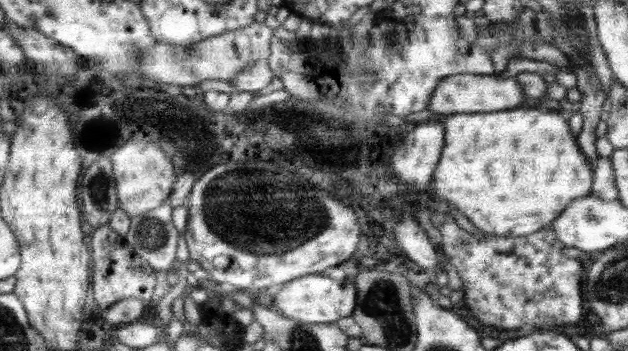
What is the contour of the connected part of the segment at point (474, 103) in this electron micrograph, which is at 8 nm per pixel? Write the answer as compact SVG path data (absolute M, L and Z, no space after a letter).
M458 74L442 79L431 97L429 111L438 114L472 113L472 112L498 112L502 110L522 108L527 95L518 83L516 77L500 78L498 74L470 75Z

